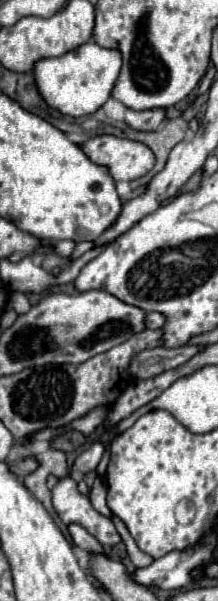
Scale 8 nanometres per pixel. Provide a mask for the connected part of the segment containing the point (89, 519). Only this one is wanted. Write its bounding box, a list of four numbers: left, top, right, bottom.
[53,478,121,546]

